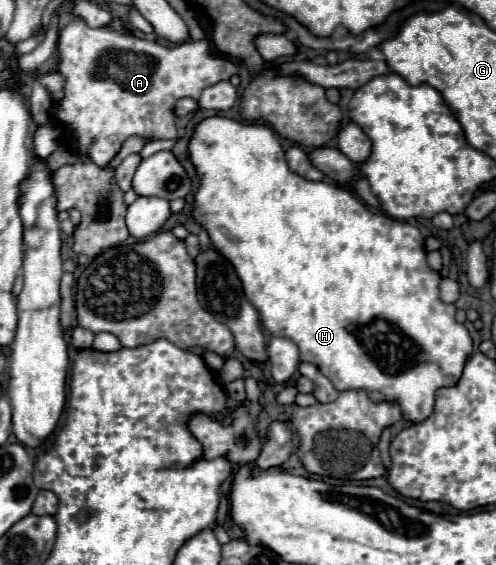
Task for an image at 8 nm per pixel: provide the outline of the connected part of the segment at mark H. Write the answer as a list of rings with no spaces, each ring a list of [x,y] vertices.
[[[207,117],[197,127],[193,137],[189,139],[189,157],[195,165],[197,177],[199,177],[199,189],[193,199],[193,219],[209,233],[211,245],[217,253],[221,253],[237,271],[237,277],[243,283],[245,297],[255,305],[259,311],[261,325],[277,337],[287,337],[297,343],[301,361],[309,361],[319,367],[319,371],[333,383],[337,391],[343,389],[365,389],[371,399],[383,401],[383,399],[395,399],[403,415],[415,423],[423,421],[433,411],[435,403],[435,391],[439,387],[455,385],[467,355],[473,349],[473,341],[465,329],[465,325],[455,321],[455,307],[447,305],[439,299],[439,283],[441,275],[433,271],[425,261],[425,249],[423,249],[423,237],[415,225],[409,225],[405,221],[397,221],[391,217],[385,217],[381,213],[373,213],[365,203],[361,203],[351,191],[345,191],[333,183],[325,181],[309,181],[295,171],[289,169],[285,161],[285,151],[281,149],[275,133],[267,125],[259,123],[239,123],[227,117]]]

